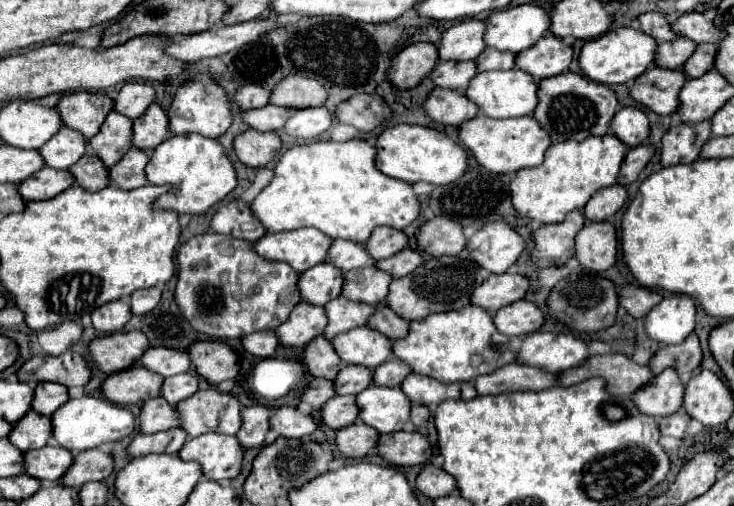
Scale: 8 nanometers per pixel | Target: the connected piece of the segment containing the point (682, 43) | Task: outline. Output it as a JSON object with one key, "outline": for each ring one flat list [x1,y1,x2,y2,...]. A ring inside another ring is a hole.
{"outline":[[676,38,672,42,662,42,658,44,658,52,654,58,654,64,660,68,682,68,682,64,692,56,696,44,688,38]]}

